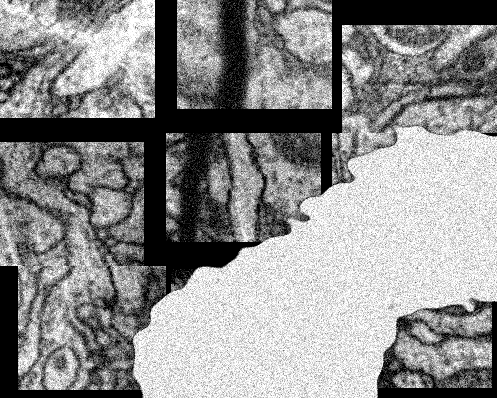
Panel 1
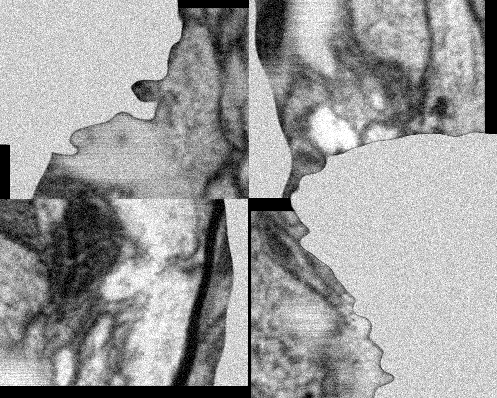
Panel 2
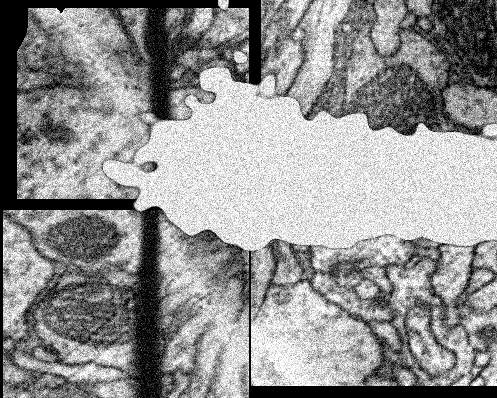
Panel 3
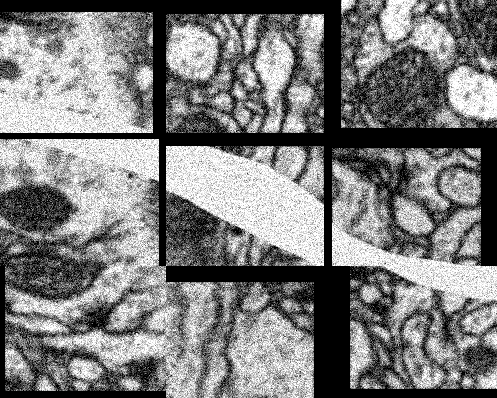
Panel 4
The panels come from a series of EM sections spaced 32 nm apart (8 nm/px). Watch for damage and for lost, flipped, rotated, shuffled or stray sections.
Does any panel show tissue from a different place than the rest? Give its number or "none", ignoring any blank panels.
2

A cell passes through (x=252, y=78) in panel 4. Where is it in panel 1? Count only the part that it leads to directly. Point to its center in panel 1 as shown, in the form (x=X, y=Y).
(x=271, y=62)

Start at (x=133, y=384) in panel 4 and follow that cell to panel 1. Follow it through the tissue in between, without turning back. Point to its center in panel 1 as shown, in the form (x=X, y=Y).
(x=408, y=381)

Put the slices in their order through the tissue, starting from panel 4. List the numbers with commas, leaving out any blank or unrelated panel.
4, 3, 1

